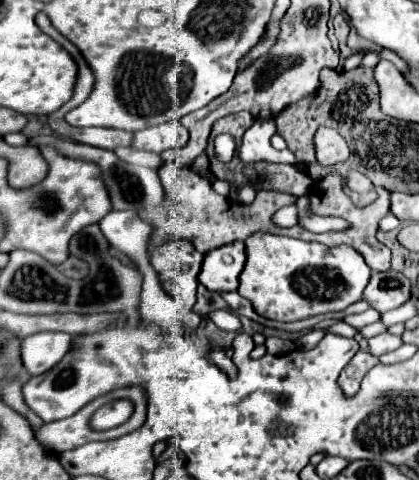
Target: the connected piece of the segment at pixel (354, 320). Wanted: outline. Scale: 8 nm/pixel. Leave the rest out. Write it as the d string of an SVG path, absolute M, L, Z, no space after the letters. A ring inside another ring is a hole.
M370 308L363 313L347 316L344 321L349 325L361 330L365 325L379 321L380 314Z

